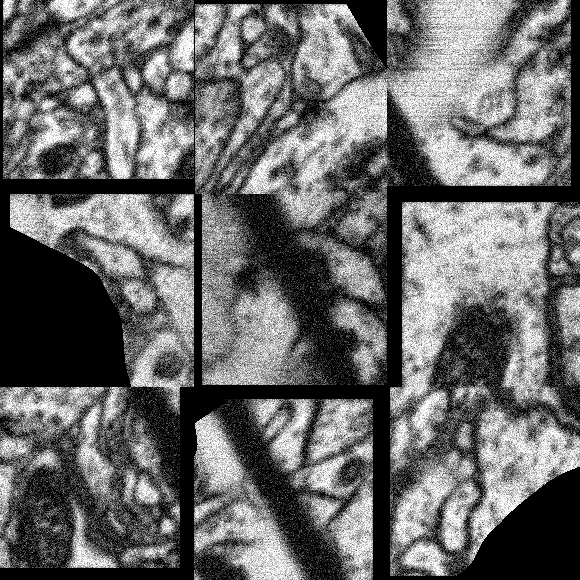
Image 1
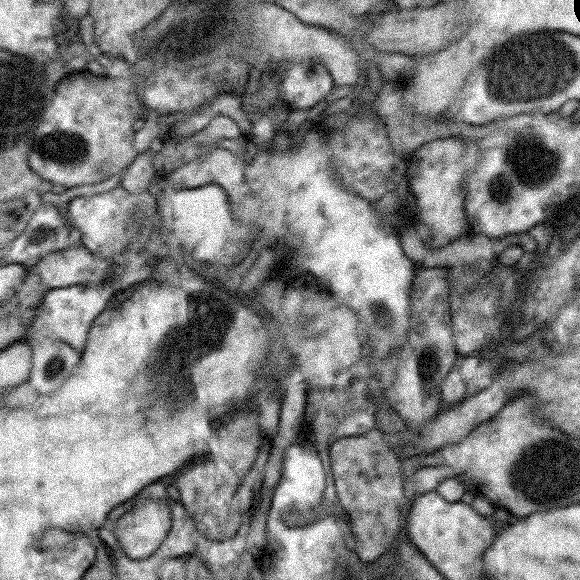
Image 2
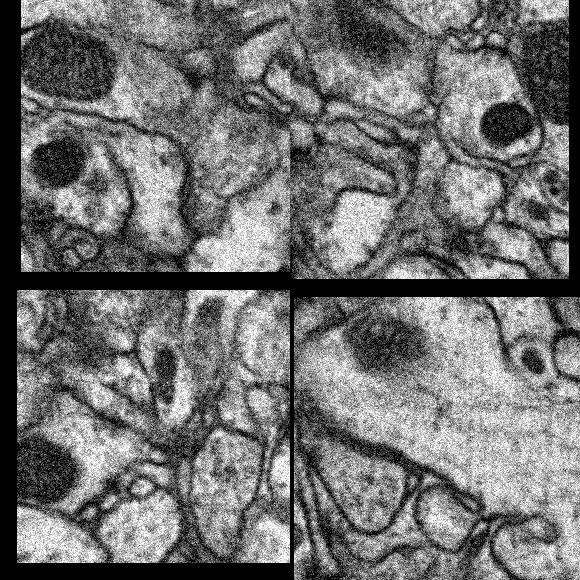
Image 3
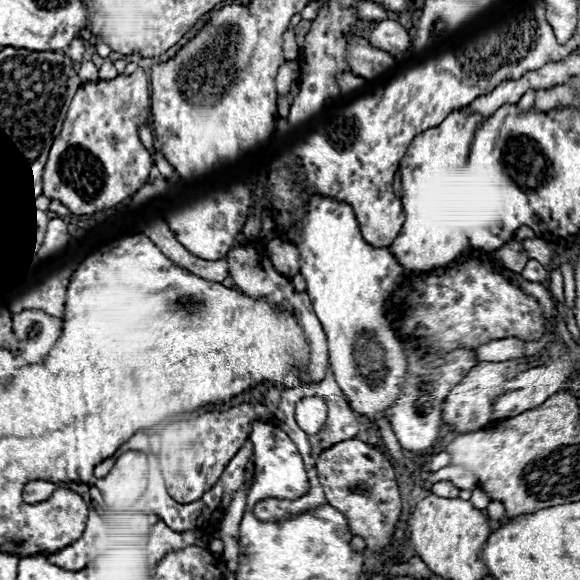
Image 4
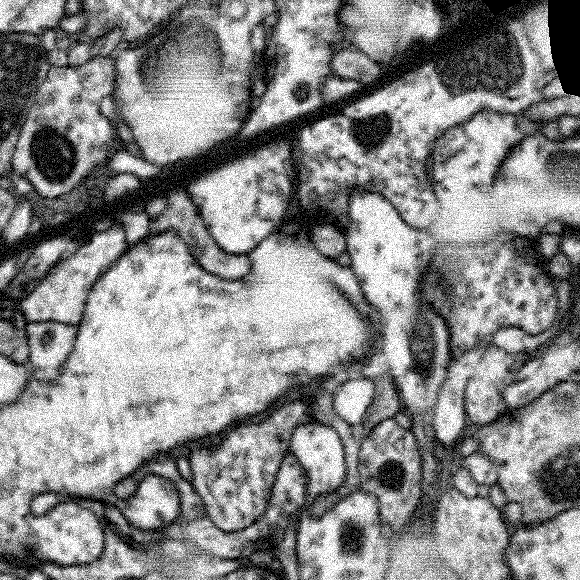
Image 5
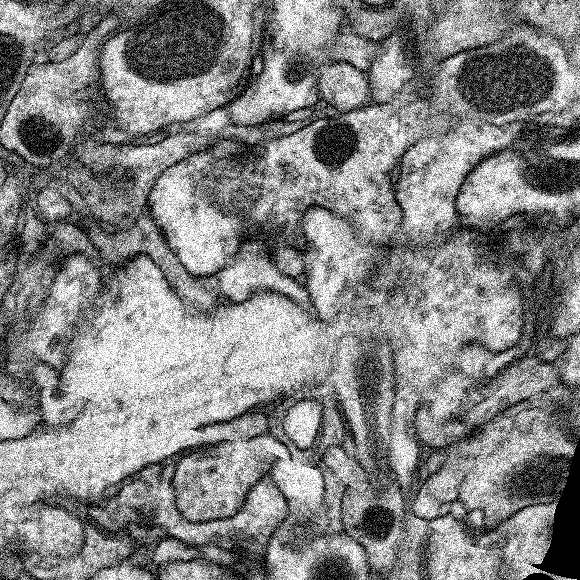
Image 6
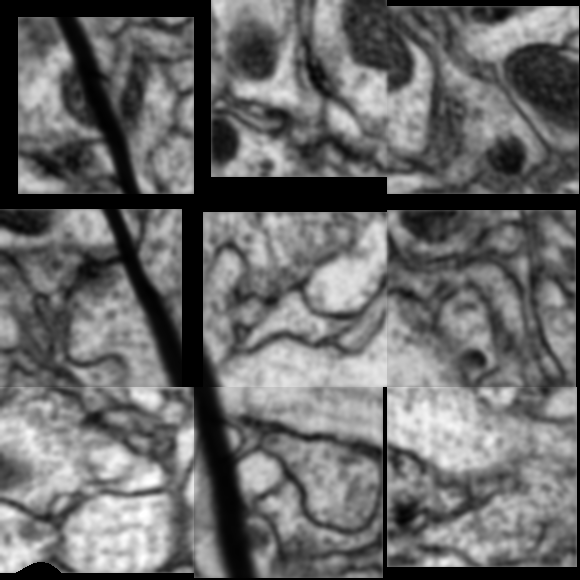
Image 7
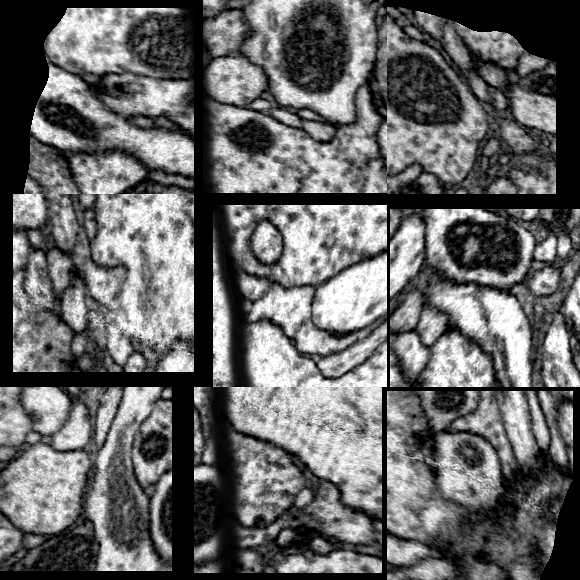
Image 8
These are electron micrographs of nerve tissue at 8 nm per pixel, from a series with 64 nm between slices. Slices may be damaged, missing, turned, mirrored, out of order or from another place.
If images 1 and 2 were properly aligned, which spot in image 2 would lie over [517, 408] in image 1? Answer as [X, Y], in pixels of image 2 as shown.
[520, 401]

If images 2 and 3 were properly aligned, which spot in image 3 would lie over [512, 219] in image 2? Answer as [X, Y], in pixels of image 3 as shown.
[83, 215]

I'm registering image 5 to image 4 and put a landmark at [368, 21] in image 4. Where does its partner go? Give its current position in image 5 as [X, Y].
[342, 23]

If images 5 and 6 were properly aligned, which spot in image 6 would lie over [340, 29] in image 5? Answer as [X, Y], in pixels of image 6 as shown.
[333, 12]

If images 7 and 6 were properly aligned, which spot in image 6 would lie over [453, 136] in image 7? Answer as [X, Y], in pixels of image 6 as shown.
[87, 119]

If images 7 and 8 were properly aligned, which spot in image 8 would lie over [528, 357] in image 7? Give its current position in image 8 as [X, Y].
[515, 399]

